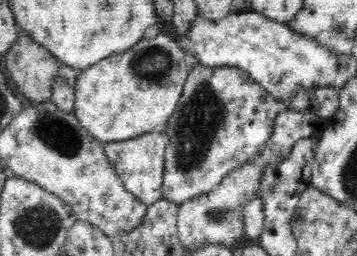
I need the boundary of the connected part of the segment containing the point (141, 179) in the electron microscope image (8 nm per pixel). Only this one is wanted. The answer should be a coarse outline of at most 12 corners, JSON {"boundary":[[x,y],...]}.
{"boundary":[[166,128],[105,143],[138,203],[163,198]]}

